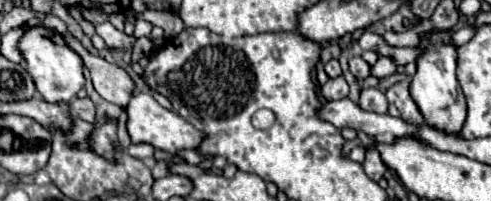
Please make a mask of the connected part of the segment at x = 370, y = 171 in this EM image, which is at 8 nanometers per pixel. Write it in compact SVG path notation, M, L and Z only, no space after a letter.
M372 149L372 151L366 153L364 171L366 171L366 175L368 175L370 179L374 179L374 181L382 179L382 175L384 175L386 169L388 169L388 167L384 165L384 161L382 161L382 157L380 157L380 153L378 153L376 149Z

